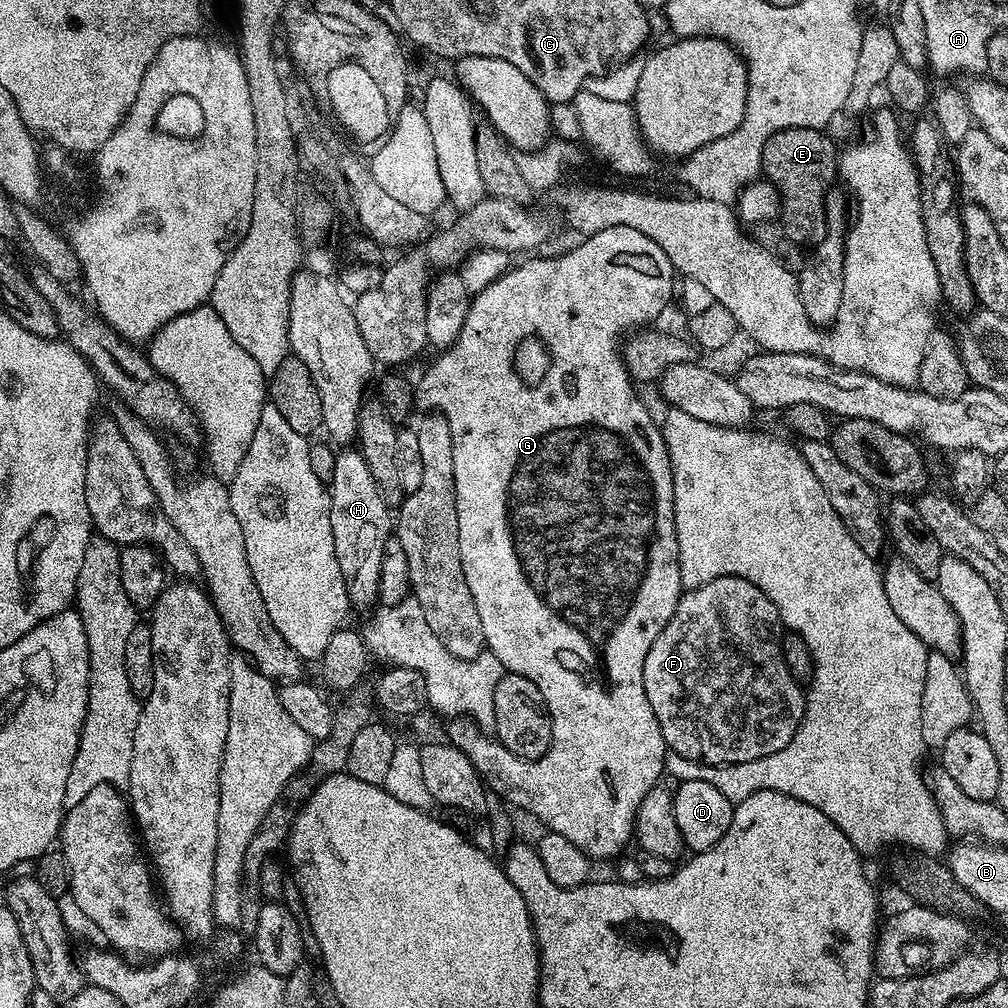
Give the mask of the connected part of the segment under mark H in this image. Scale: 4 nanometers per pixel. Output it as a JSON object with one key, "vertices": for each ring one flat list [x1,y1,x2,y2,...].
{"vertices":[[337,451,328,497,330,526,334,530,334,554,338,558,338,566,342,566,348,603,353,609,371,609,380,594,378,582,382,574,382,550,386,550,386,542,393,535,394,516,388,513,391,512,390,506,382,498,378,482,374,482,360,451]]}

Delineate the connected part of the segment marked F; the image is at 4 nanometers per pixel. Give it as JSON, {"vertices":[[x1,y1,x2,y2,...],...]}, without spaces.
{"vertices":[[723,576,714,578,697,588,687,589,681,595,678,606,666,622,662,634,654,638,654,646,650,646,650,654,646,654,646,662,642,666,642,682,646,690,646,698,650,698,650,710,654,710,654,718,658,718,658,726,662,730,664,747,668,752,677,752,687,760,698,760,702,764,737,764,738,762,754,762,754,758,766,758,766,754,778,754,782,746,786,746,794,738,798,726,804,717,804,701,806,692,802,685,790,674,786,662,782,658,780,639,784,637,786,629,780,622,780,612,766,598,754,582,746,582,746,578,737,576]]}

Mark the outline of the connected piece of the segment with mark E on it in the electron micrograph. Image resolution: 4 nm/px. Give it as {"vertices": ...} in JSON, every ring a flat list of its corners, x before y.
{"vertices":[[818,128,782,130,767,140,762,150,763,175,780,195,778,220,784,223,783,235,801,246,814,246,828,233,826,198,832,179,838,176,838,147,828,134]]}

